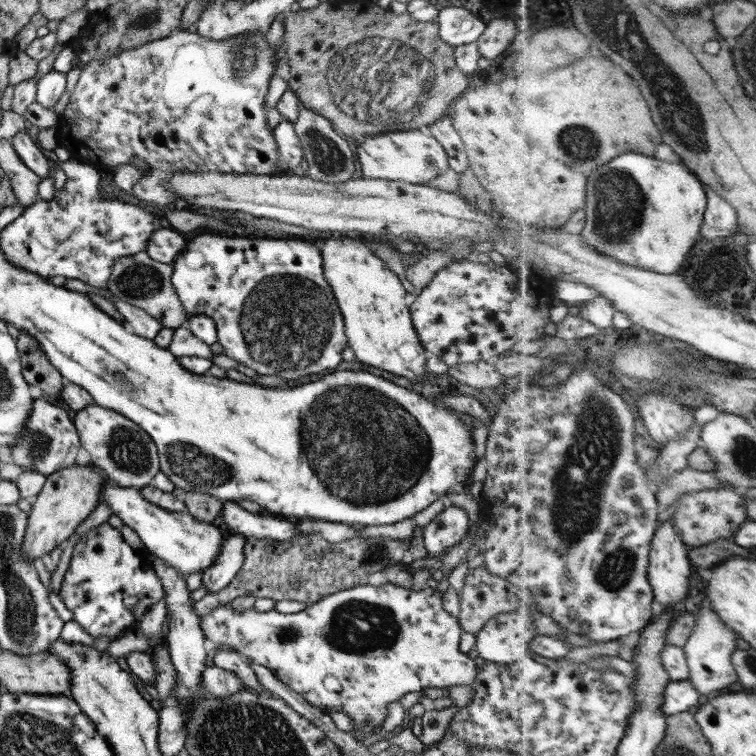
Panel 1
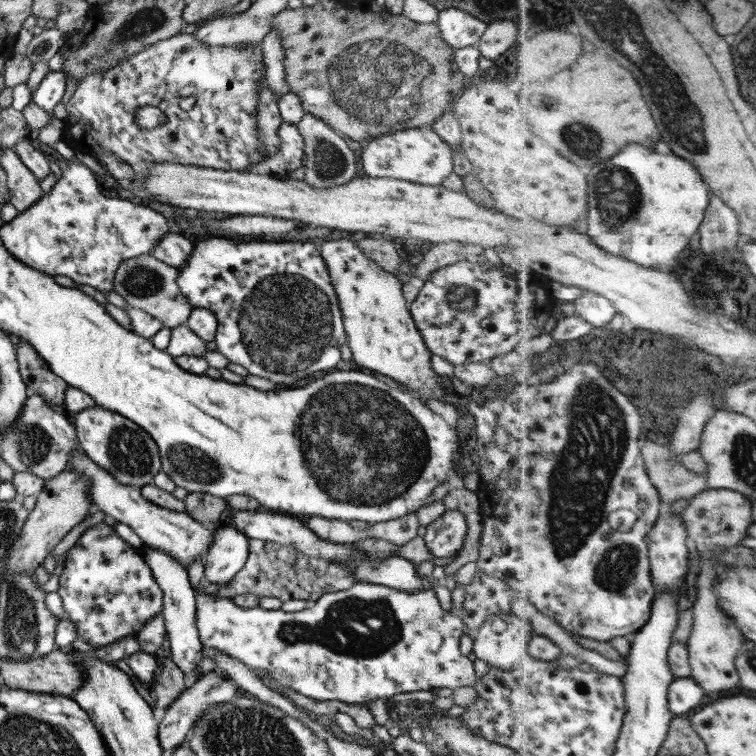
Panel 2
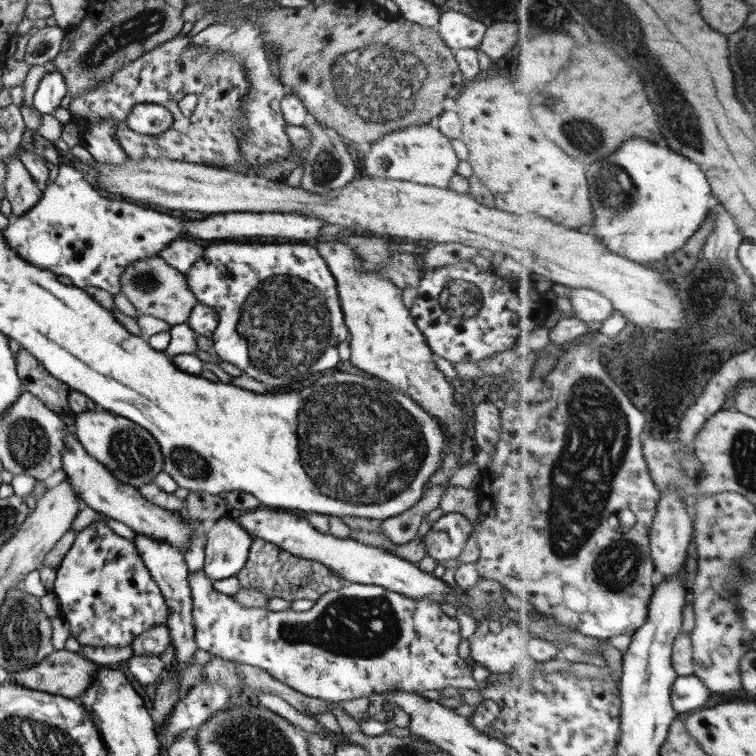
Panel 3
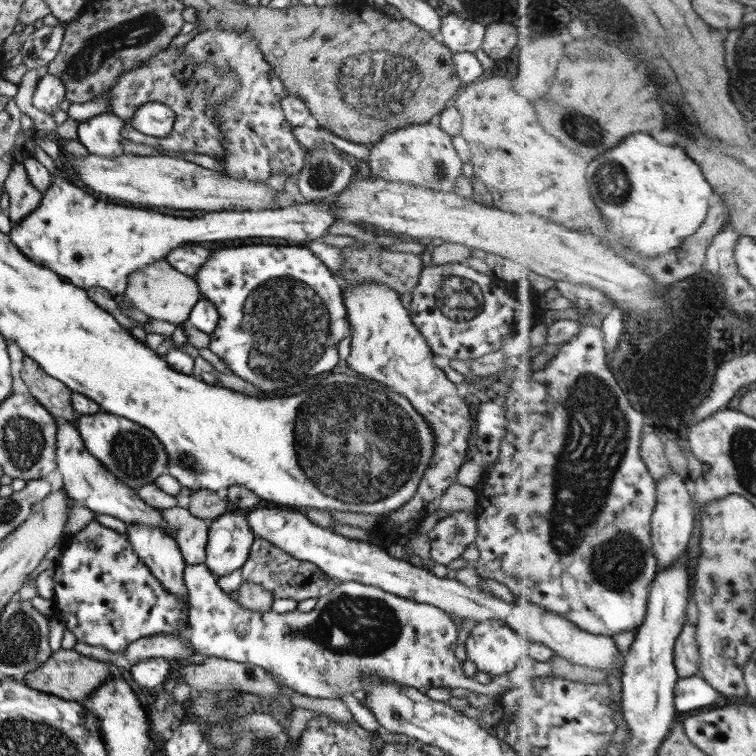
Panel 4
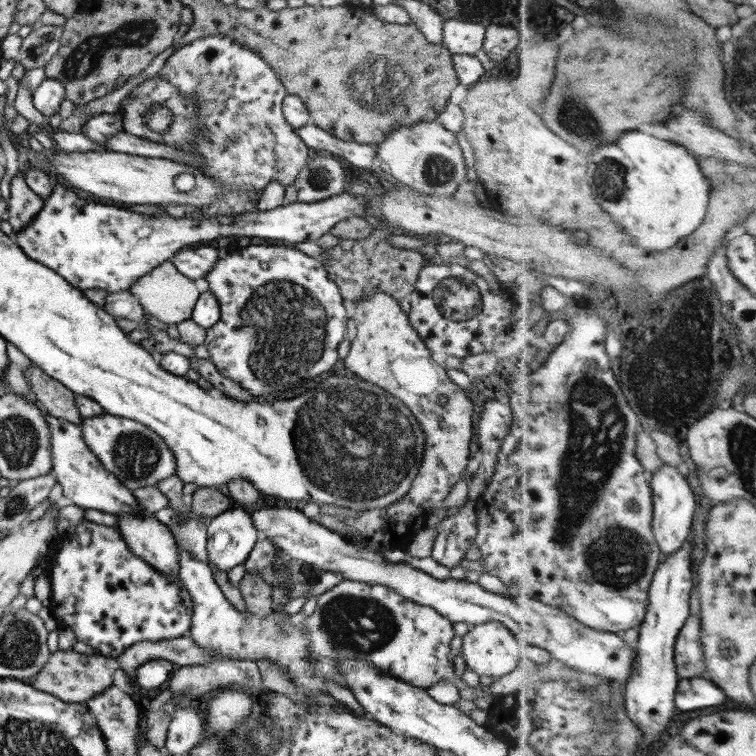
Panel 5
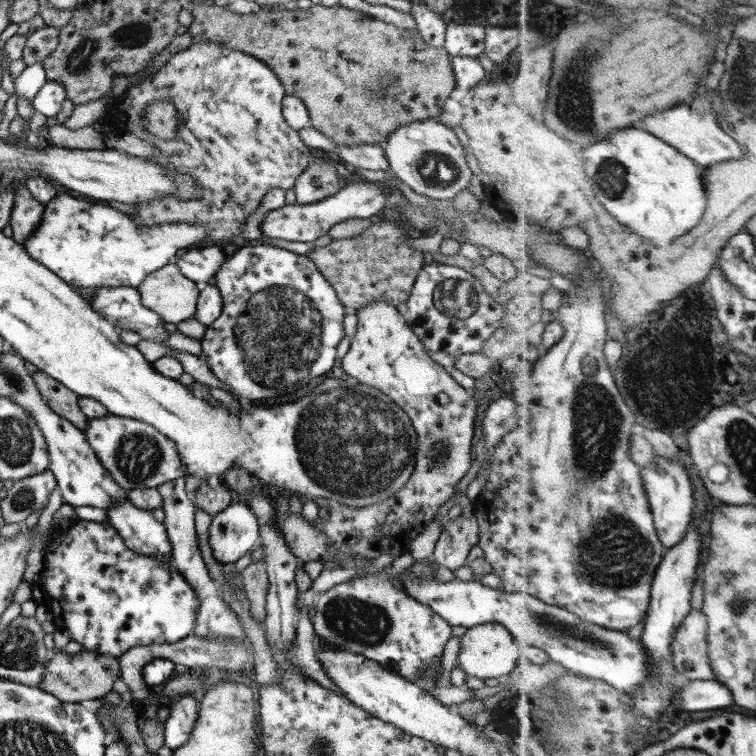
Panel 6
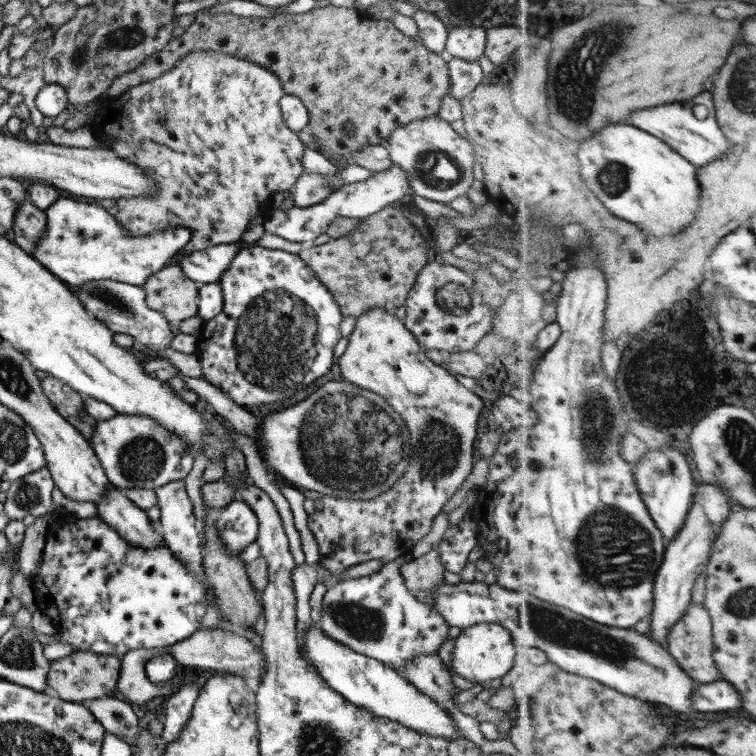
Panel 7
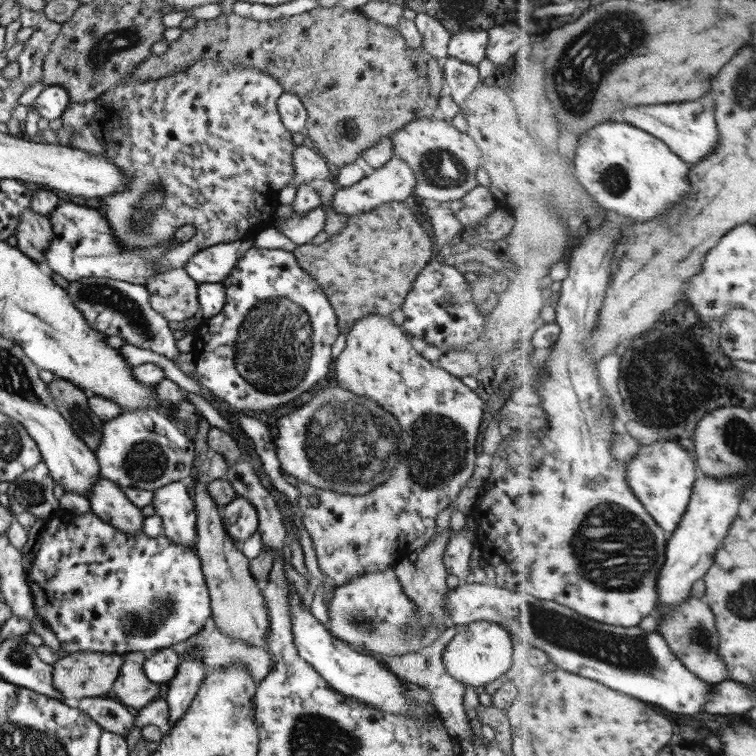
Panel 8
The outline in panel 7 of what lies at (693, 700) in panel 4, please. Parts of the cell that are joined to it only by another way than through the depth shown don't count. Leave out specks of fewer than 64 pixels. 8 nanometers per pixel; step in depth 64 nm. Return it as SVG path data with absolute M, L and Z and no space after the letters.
M723 678L711 683L698 683L692 700L692 708L698 712L722 712L744 708L744 698L740 690Z

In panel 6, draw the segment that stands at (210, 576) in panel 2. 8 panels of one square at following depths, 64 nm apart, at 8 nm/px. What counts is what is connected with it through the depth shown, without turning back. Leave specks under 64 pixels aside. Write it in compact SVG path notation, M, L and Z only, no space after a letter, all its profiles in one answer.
M235 499L222 512L212 516L208 542L213 552L213 557L218 563L234 566L242 556L246 556L259 541L260 524L252 509L243 499Z

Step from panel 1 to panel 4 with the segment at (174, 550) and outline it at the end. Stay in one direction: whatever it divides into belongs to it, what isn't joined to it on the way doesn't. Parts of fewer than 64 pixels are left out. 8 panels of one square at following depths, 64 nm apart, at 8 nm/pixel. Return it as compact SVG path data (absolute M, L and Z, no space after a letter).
M57 419L58 436L56 436L56 463L57 469L62 474L63 487L72 500L84 502L93 512L108 514L118 517L126 524L140 524L150 528L160 528L174 537L170 523L162 517L162 511L146 504L136 493L136 490L126 486L121 480L115 478L99 461L88 452L80 432L76 426L68 421Z

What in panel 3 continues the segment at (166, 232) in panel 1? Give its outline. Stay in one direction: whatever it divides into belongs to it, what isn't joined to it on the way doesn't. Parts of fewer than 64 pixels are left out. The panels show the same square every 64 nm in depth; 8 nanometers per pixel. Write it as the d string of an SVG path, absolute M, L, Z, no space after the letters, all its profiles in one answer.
M180 236L160 250L159 257L163 258L170 266L186 274L196 262L196 259L200 258L202 251L204 251L204 248L201 245Z

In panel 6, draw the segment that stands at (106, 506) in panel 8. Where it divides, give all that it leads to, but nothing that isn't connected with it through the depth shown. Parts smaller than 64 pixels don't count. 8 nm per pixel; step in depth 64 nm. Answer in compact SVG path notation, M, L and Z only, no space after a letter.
M129 500L110 504L106 508L108 520L124 539L125 546L136 554L150 556L158 562L173 562L172 541L164 523L156 520L151 511L134 506Z

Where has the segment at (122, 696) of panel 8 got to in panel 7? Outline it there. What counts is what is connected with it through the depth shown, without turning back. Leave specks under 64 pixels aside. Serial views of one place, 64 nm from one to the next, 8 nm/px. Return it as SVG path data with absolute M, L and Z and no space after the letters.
M220 627L200 628L187 639L181 640L174 645L158 649L134 649L121 657L122 664L115 694L124 696L127 702L130 702L132 706L136 706L139 711L143 711L145 704L161 693L161 686L150 682L145 674L146 662L158 654L170 654L185 668L194 666L205 675L227 672L238 674L244 679L259 678L260 680L267 671L267 663L264 656L262 656L262 649L256 648L250 640Z

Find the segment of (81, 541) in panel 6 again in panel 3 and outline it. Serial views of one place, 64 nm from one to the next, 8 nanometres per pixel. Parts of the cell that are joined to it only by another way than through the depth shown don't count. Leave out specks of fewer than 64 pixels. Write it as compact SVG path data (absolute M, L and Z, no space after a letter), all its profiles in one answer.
M94 521L78 531L74 543L61 562L56 568L53 592L59 598L63 618L70 624L71 634L82 645L121 648L131 644L136 636L150 627L160 623L166 625L168 611L164 596L152 579L136 545L128 538L118 536L105 521Z

